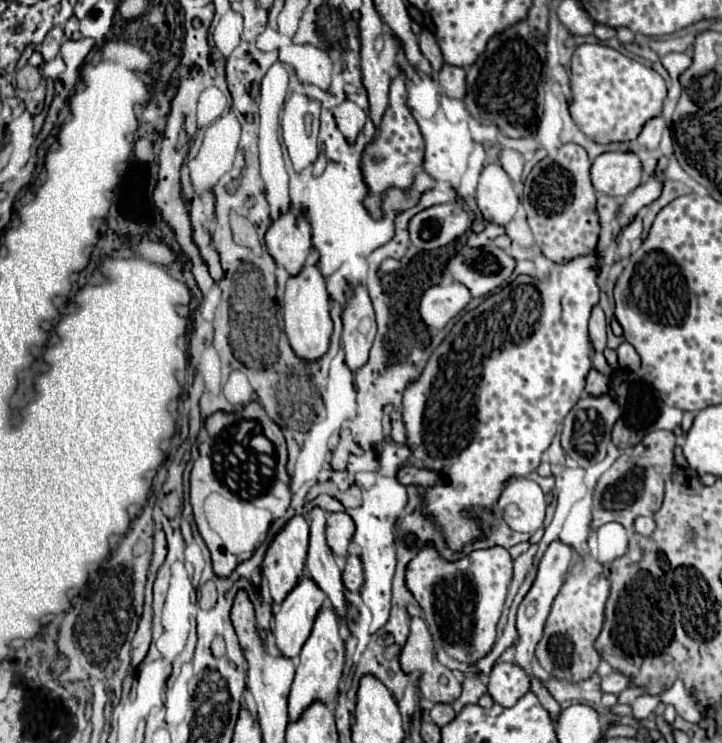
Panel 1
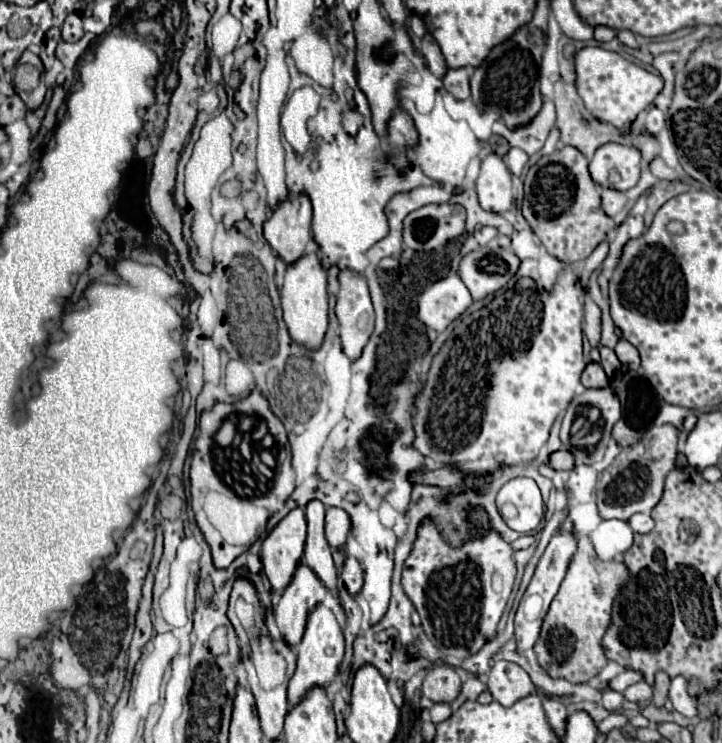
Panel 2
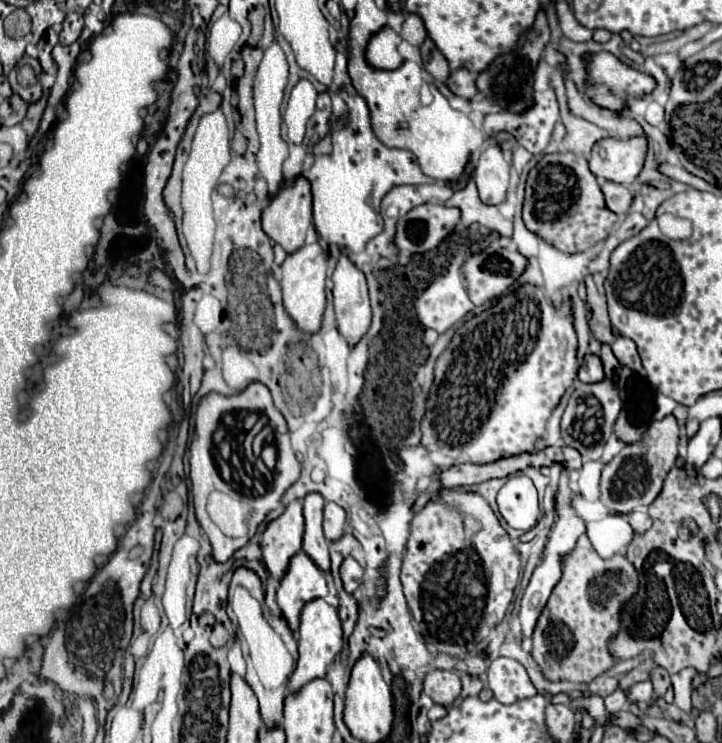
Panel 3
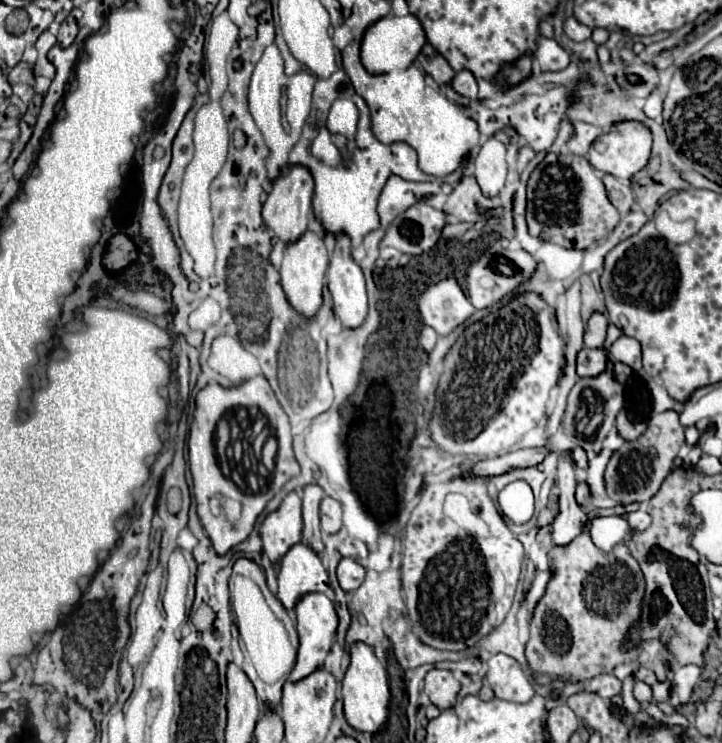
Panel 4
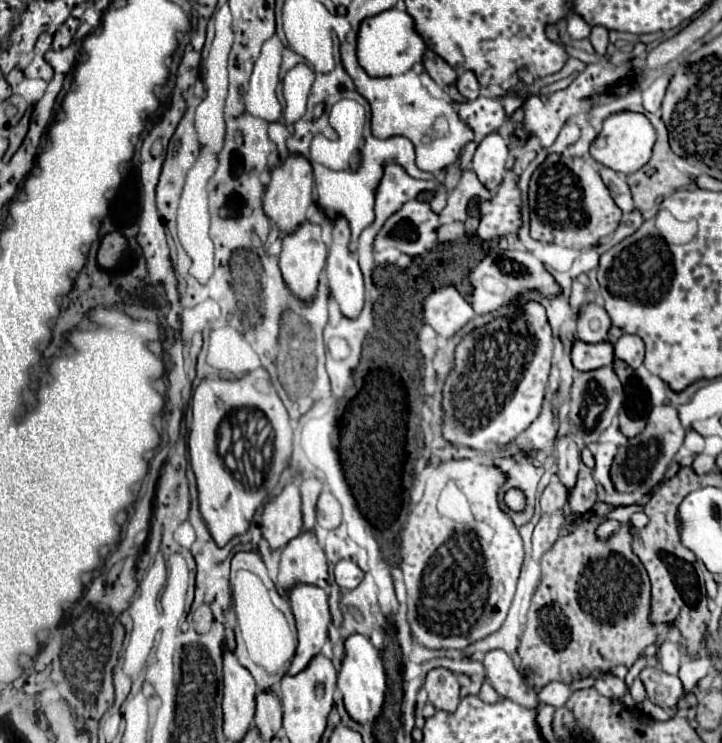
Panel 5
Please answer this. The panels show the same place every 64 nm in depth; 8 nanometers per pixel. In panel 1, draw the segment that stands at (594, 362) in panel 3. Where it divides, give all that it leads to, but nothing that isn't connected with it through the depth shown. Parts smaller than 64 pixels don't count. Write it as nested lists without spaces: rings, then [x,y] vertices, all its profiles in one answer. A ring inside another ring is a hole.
[[[590,370],[590,374],[586,376],[586,394],[588,396],[604,396],[608,392],[608,380],[598,372],[598,370]]]

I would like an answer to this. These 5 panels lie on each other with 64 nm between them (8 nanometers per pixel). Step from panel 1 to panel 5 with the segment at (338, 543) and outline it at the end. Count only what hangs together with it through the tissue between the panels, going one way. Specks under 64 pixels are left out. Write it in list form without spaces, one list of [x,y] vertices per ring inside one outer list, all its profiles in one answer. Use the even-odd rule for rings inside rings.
[[[322,492],[316,506],[316,522],[326,530],[334,530],[342,522],[342,508],[330,492]]]

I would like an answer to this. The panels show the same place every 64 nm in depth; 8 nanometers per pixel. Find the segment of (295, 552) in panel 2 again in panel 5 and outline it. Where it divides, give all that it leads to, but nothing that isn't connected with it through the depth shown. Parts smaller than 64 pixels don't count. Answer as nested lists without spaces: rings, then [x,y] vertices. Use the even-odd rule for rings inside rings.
[[[290,482],[280,496],[264,506],[262,514],[262,536],[270,544],[270,550],[282,550],[288,540],[302,532],[302,512],[300,512],[300,490]]]

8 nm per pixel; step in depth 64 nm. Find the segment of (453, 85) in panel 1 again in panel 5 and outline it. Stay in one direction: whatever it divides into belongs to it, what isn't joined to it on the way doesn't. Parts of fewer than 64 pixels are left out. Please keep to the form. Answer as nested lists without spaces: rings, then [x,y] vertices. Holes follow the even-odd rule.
[[[462,72],[458,76],[458,80],[456,80],[456,88],[468,100],[478,98],[478,92],[480,92],[480,84],[478,84],[478,80],[476,80],[476,76],[472,72]]]

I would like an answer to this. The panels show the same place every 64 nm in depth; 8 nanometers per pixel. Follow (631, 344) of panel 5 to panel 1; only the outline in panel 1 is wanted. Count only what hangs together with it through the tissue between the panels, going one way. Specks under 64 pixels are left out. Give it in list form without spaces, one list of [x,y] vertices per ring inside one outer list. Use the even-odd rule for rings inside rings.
[[[628,342],[620,344],[616,352],[618,352],[618,366],[620,368],[628,368],[632,372],[640,370],[640,356],[638,356],[638,352]]]

